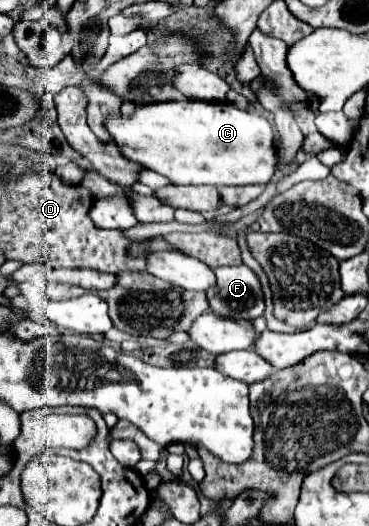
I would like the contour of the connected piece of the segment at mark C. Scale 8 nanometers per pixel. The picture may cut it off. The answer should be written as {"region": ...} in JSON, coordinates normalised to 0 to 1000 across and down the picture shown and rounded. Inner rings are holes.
{"region":[[[480,190],[480,194],[436,194],[371,202],[360,221],[306,217],[285,228],[290,251],[306,259],[306,270],[328,281],[333,297],[388,312],[398,323],[415,323],[469,350],[512,350],[512,354],[707,354],[724,350],[751,316],[756,297],[745,281],[745,251],[734,236],[696,217],[637,205],[626,194],[550,194],[550,190]]]}

